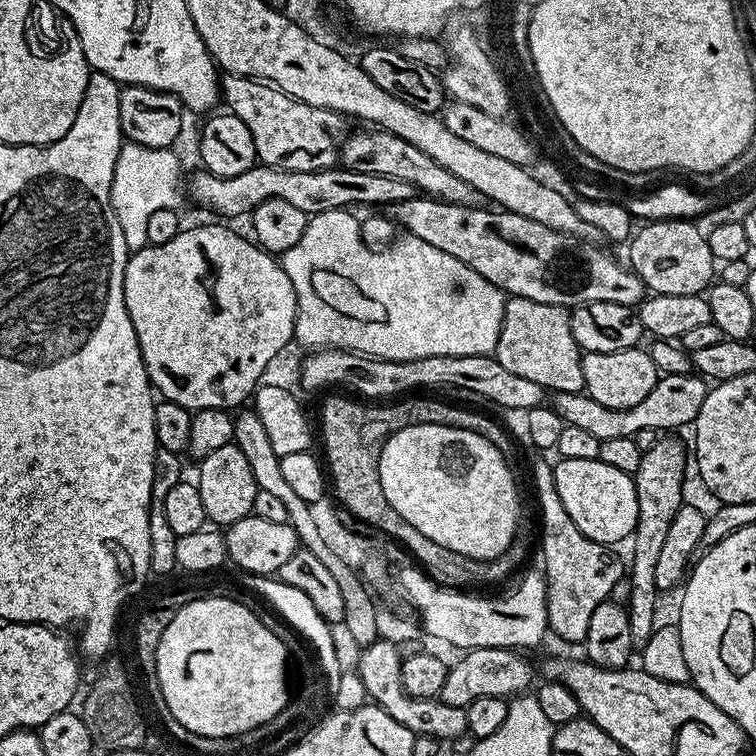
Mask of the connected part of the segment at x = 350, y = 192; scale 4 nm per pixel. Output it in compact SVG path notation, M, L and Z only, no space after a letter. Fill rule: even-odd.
M257 163L250 170L246 170L237 176L215 176L214 173L207 170L199 170L192 176L192 181L187 181L186 188L192 191L192 196L204 208L209 208L212 212L217 212L217 217L228 218L224 216L244 216L247 217L262 202L270 198L282 198L282 202L291 202L298 206L298 210L308 213L309 217L335 212L337 210L348 210L351 204L379 204L385 206L396 202L402 202L404 199L410 199L414 195L414 189L406 182L398 178L386 178L382 174L362 174L358 170L350 170L343 166L335 168L323 168L322 170L306 170L305 172L291 172L290 170L278 170L265 164Z

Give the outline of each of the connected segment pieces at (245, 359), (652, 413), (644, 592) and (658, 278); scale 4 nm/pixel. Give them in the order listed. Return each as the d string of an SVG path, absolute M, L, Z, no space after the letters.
M216 222L220 224L200 224L197 228L185 227L180 231L174 238L170 238L170 242L162 242L161 244L148 244L145 247L139 248L138 251L131 253L126 262L126 270L124 271L124 301L126 302L126 310L130 314L130 322L134 326L134 334L138 338L138 346L140 347L140 353L144 359L144 365L148 371L149 381L157 393L163 399L169 400L170 402L178 402L178 406L187 408L189 410L199 410L202 408L223 408L225 410L236 410L241 407L240 404L244 399L251 397L255 393L256 389L260 387L262 381L265 379L264 371L272 364L272 359L283 350L284 347L289 343L293 343L296 335L296 295L294 294L294 286L290 282L290 278L286 274L283 263L273 253L264 251L259 244L253 242L247 235L239 236L232 228L227 228L227 223Z
M687 372L673 376L661 375L656 381L654 390L638 402L638 406L630 406L626 410L614 410L610 406L602 406L602 402L594 402L584 392L557 392L551 397L551 407L564 419L565 424L573 424L587 430L593 438L600 441L606 438L626 438L635 436L638 430L654 430L663 433L663 428L680 428L683 424L691 425L696 419L698 410L702 410L702 402L706 398L709 381L699 374Z
M660 438L655 446L653 446L652 449L648 449L648 451L644 452L644 456L642 458L642 462L639 463L639 468L636 471L635 475L635 482L636 482L636 493L638 493L638 522L636 523L635 530L632 535L632 564L630 560L630 567L628 570L628 581L630 584L630 594L628 596L628 599L626 601L626 607L628 610L628 617L630 618L630 642L631 642L631 648L633 653L641 654L641 652L644 651L646 648L646 644L649 641L651 634L653 634L654 630L656 629L656 621L654 622L656 618L656 602L658 600L658 595L660 595L660 589L657 586L657 583L654 582L655 577L655 564L658 562L659 559L659 553L662 551L663 543L665 542L665 539L667 537L667 531L670 528L670 522L673 520L673 514L677 511L677 509L680 508L680 505L684 502L684 497L682 497L682 492L684 490L684 484L683 480L686 476L686 450L683 446L683 444L674 439L674 438Z
M653 219L645 223L645 228L637 227L634 235L627 241L628 260L649 293L694 294L707 293L717 271L717 261L712 259L708 237L698 223L691 219Z

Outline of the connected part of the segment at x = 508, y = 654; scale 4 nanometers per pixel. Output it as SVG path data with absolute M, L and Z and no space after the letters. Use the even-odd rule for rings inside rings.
M473 648L465 651L457 664L453 663L446 674L438 699L450 706L467 708L474 698L502 696L515 698L533 687L532 668L519 651L511 648ZM532 684L532 685L531 685ZM530 687L530 688L528 688Z

